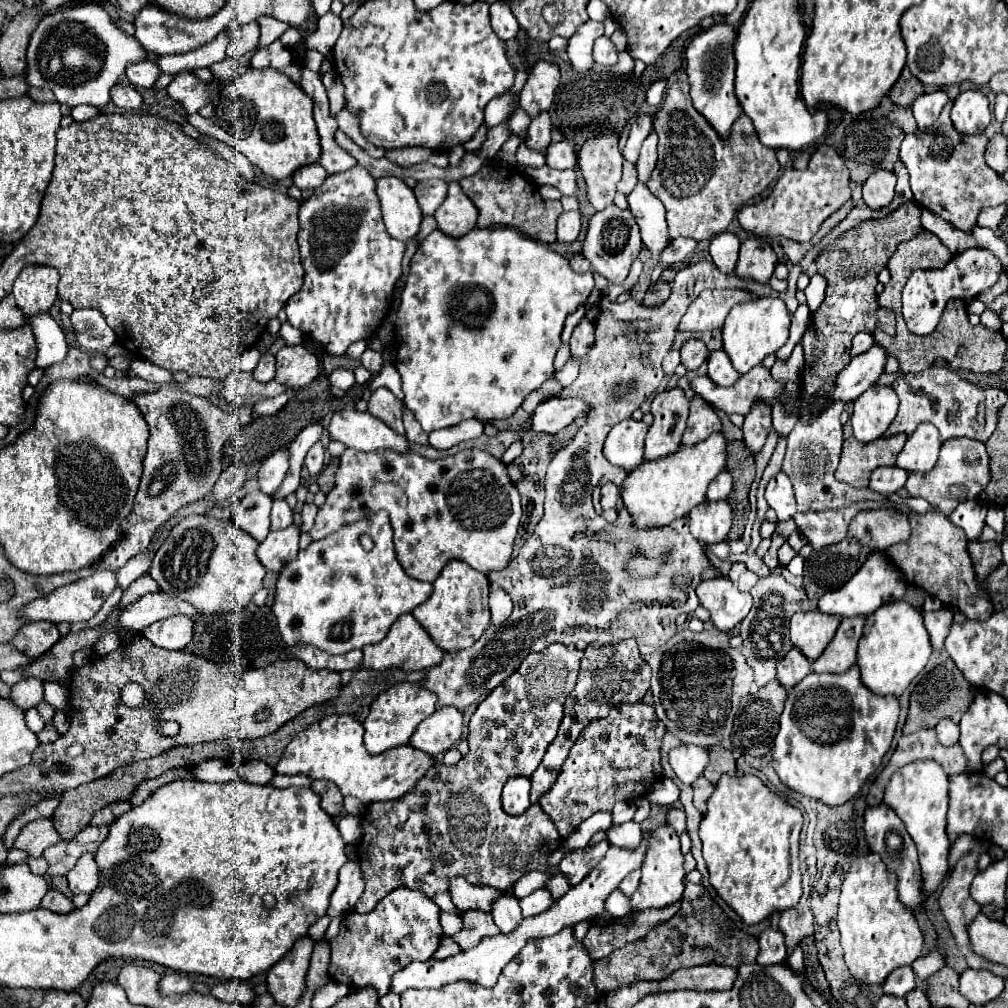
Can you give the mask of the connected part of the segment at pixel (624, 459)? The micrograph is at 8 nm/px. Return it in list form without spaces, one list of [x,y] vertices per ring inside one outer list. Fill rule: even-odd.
[[[633,418],[615,424],[605,440],[603,456],[625,472],[631,472],[643,462],[643,444],[647,430],[649,426],[645,422],[637,422]]]

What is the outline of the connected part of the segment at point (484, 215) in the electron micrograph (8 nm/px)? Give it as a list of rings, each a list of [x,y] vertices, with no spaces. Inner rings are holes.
[[[493,168],[489,174],[481,170],[481,172],[475,172],[473,176],[461,178],[459,184],[479,210],[479,222],[477,222],[479,228],[509,226],[539,242],[545,242],[545,244],[555,242],[555,224],[563,212],[561,202],[543,200],[539,194],[539,188],[515,168]]]

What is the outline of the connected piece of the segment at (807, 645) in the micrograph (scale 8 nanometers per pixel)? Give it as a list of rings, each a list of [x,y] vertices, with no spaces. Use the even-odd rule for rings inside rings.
[[[817,610],[797,612],[791,618],[791,642],[799,648],[809,662],[817,660],[821,652],[827,648],[841,618],[833,618],[831,614],[823,614]]]

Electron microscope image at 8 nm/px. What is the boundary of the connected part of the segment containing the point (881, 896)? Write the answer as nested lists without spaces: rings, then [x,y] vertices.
[[[875,852],[859,856],[851,864],[841,886],[837,926],[851,974],[869,984],[883,984],[895,968],[911,966],[923,948],[923,934],[917,918],[899,902],[897,874],[889,872]]]

